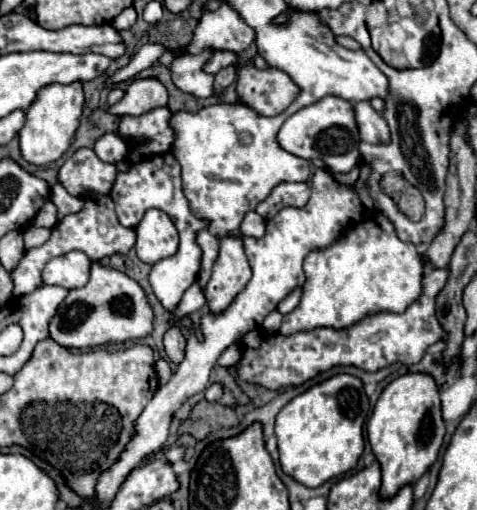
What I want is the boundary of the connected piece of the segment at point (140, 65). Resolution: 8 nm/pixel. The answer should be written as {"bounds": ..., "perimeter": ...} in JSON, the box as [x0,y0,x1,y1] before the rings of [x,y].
{"bounds":[105,43,165,87],"perimeter":[[[147,43],[147,45],[143,45],[143,47],[139,49],[139,53],[135,53],[135,57],[131,59],[131,63],[129,63],[127,67],[123,67],[123,69],[119,69],[115,75],[107,77],[105,87],[115,87],[115,85],[121,83],[121,81],[133,79],[137,73],[141,73],[143,69],[151,67],[153,61],[157,61],[163,51],[165,51],[165,47],[159,45],[159,43]]]}

